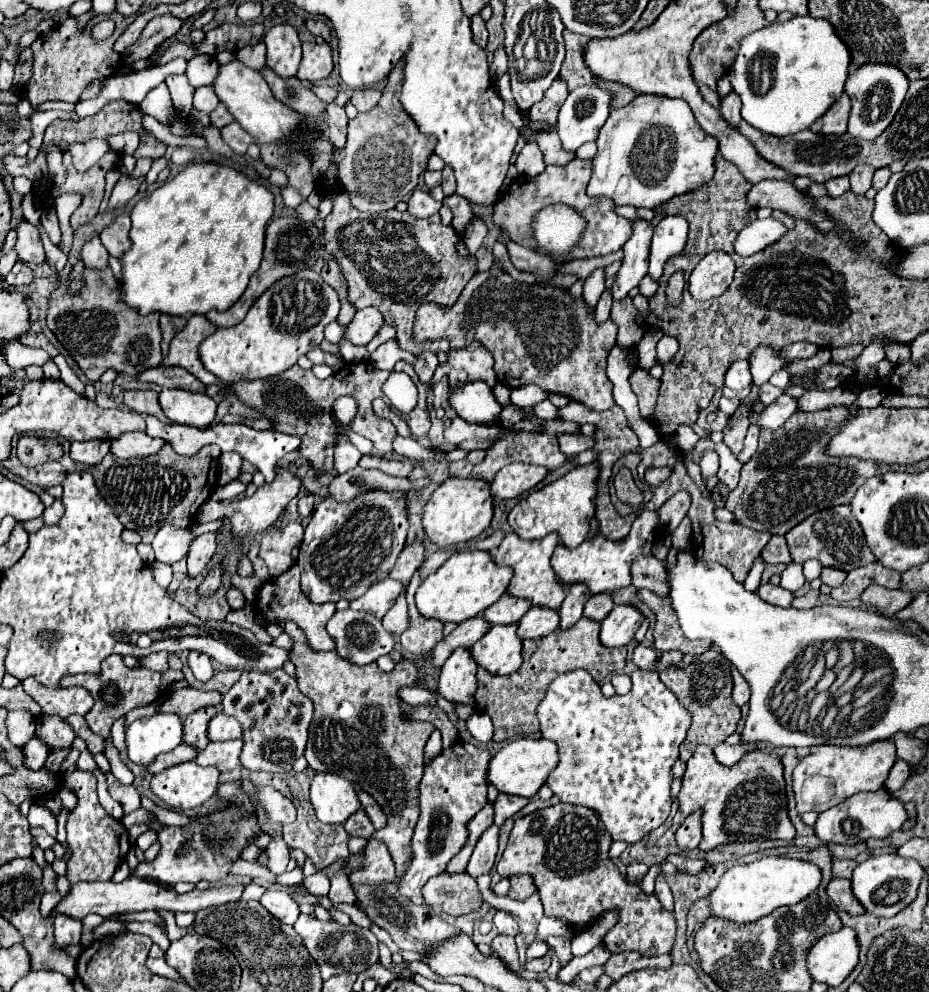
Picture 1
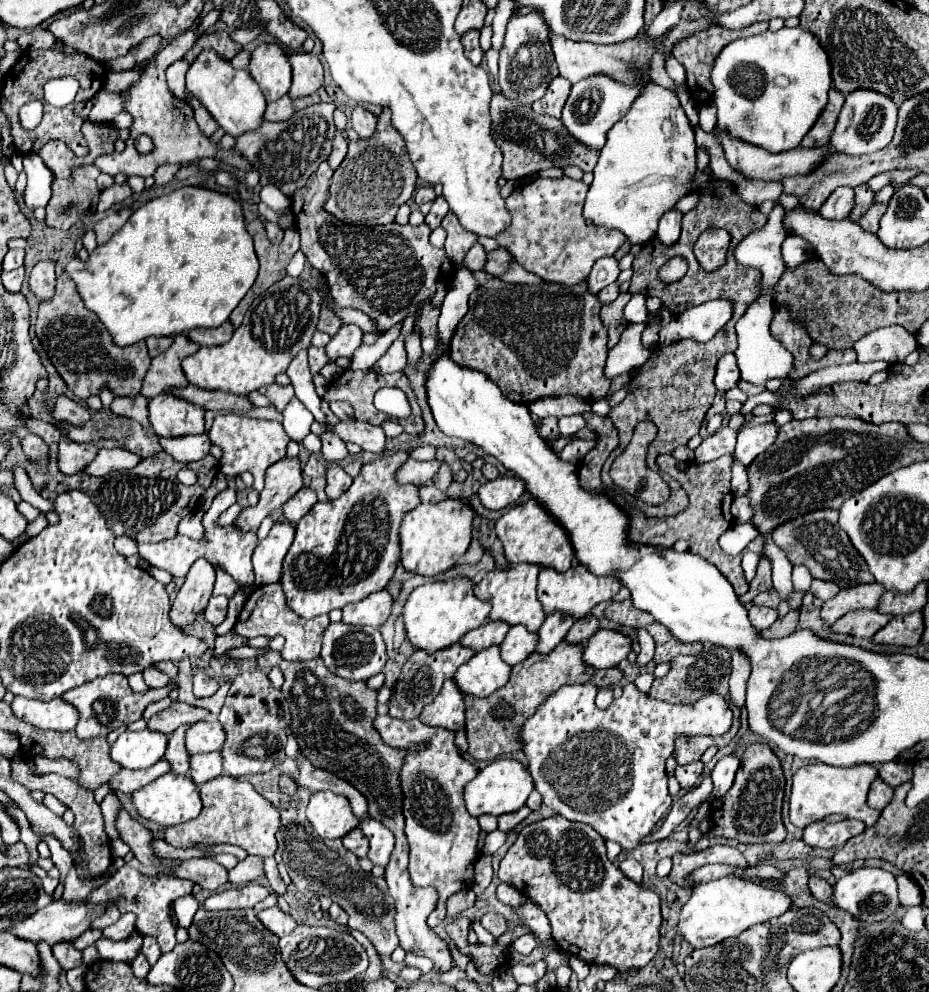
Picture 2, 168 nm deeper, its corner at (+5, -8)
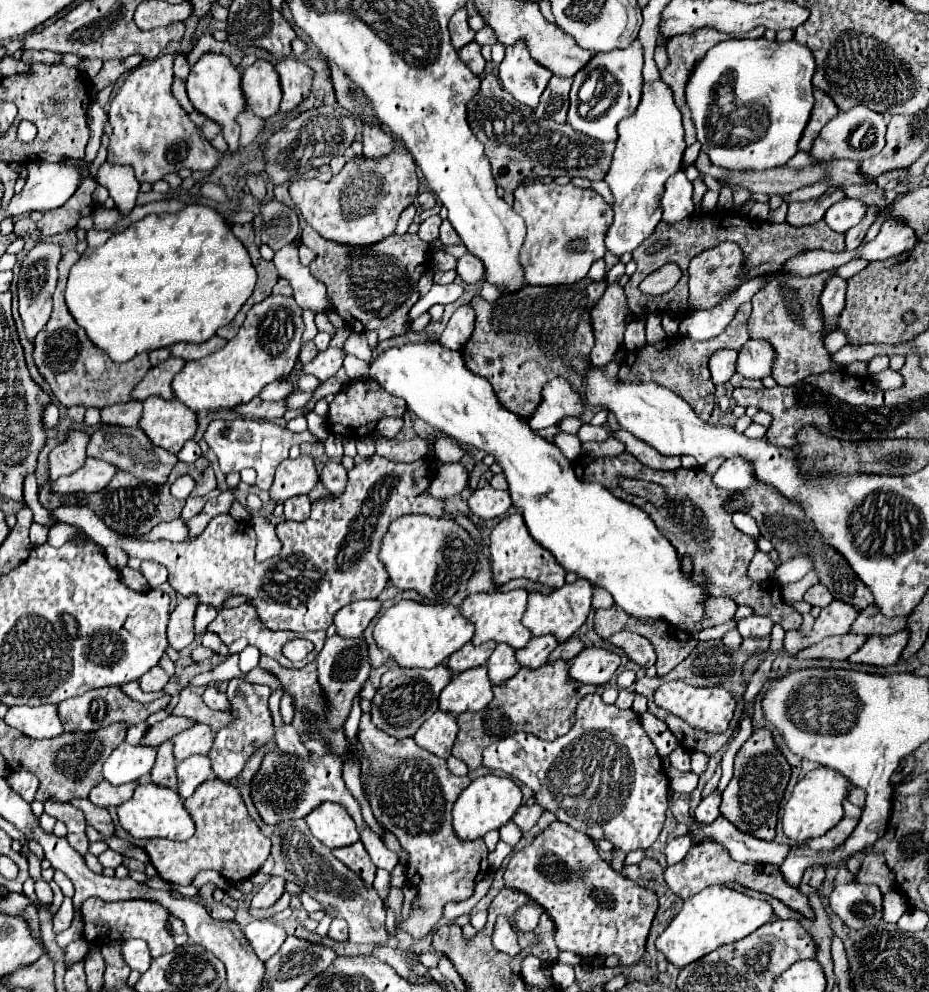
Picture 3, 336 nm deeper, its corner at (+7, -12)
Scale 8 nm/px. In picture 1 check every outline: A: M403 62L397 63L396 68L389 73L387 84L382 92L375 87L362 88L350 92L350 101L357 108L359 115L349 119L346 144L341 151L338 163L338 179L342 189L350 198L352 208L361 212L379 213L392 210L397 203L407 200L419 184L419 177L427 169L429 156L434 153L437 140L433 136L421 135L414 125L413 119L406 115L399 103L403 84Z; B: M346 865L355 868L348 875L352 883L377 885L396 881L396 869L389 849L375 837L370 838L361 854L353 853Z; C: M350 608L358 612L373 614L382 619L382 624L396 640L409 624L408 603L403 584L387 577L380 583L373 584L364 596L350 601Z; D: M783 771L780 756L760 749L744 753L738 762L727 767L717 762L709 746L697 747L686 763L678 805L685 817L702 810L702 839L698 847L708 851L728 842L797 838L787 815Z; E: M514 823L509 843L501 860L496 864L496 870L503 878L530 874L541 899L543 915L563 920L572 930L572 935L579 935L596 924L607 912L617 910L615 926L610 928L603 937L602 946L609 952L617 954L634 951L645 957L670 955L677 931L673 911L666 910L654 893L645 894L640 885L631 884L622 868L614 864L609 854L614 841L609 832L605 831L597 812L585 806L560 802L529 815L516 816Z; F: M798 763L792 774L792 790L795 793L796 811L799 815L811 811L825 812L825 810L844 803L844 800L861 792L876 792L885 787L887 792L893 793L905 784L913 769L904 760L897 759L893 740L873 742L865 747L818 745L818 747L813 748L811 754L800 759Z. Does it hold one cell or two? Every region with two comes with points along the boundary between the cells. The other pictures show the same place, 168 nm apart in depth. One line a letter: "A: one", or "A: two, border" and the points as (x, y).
A: two, border (382, 92), (376, 106), (369, 111), (359, 113)
B: one
C: two, border (404, 590), (396, 597), (383, 618)
D: one
E: one
F: two, border (898, 759), (890, 767), (883, 782), (884, 786)

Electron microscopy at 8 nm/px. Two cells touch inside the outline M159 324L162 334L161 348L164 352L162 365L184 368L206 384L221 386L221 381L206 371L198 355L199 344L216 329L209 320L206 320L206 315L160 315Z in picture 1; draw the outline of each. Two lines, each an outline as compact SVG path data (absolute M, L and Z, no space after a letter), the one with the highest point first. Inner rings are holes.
M160 315L159 324L162 334L161 348L163 352L168 351L171 339L183 330L187 322L188 317Z
M194 315L188 317L188 322L183 330L171 339L168 351L164 352L162 365L165 367L184 368L184 370L191 372L193 376L196 376L196 378L199 378L199 380L204 381L206 384L217 384L221 386L221 381L219 381L216 376L211 374L211 372L206 371L206 368L203 366L198 355L199 344L204 342L205 339L207 339L207 337L215 331L215 329L216 327L209 323L209 320L206 320L206 315Z

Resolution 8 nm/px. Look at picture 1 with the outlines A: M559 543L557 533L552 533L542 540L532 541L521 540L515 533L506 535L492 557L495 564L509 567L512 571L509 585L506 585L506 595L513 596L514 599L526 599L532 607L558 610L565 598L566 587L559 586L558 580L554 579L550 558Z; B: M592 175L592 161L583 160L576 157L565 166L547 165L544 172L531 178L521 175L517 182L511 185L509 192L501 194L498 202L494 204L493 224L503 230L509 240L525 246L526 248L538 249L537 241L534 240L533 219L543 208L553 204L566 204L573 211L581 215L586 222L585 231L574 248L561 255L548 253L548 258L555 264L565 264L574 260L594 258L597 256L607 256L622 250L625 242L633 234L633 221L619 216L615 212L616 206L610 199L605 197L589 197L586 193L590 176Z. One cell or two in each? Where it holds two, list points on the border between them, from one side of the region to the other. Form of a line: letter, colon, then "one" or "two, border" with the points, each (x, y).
A: one
B: one

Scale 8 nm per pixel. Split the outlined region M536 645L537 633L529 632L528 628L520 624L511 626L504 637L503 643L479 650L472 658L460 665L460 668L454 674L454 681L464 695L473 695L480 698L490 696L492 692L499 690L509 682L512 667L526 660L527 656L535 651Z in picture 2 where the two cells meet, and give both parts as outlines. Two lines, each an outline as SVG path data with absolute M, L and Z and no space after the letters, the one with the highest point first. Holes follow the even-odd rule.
M514 625L506 633L503 643L500 643L500 652L505 664L513 667L535 651L537 633L529 632L523 625Z
M493 645L479 650L460 665L454 681L464 695L483 698L505 686L511 673L512 667L502 660L500 645Z

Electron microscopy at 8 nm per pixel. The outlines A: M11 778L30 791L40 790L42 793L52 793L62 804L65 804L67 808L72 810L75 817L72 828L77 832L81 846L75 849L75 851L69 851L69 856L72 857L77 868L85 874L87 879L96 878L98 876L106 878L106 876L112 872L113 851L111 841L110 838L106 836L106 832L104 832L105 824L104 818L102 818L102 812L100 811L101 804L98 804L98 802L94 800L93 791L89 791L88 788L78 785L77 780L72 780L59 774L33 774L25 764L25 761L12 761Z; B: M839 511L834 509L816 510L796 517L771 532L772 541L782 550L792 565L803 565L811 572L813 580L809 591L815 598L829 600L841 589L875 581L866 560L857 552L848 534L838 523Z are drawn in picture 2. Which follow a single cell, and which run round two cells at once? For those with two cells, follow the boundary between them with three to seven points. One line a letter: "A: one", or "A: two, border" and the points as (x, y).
A: one
B: two, border (813, 579), (832, 581), (841, 588)

